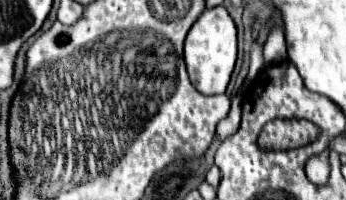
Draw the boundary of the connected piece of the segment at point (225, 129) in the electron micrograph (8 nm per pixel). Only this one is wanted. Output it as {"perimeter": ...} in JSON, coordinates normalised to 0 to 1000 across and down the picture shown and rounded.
{"perimeter":[[[688,475],[671,485],[671,545],[659,565],[659,585],[647,585],[636,615],[630,615],[630,645],[624,645],[624,675],[647,705],[659,675],[682,665],[688,655],[688,625],[694,625],[694,555],[699,555],[699,495]]]}

